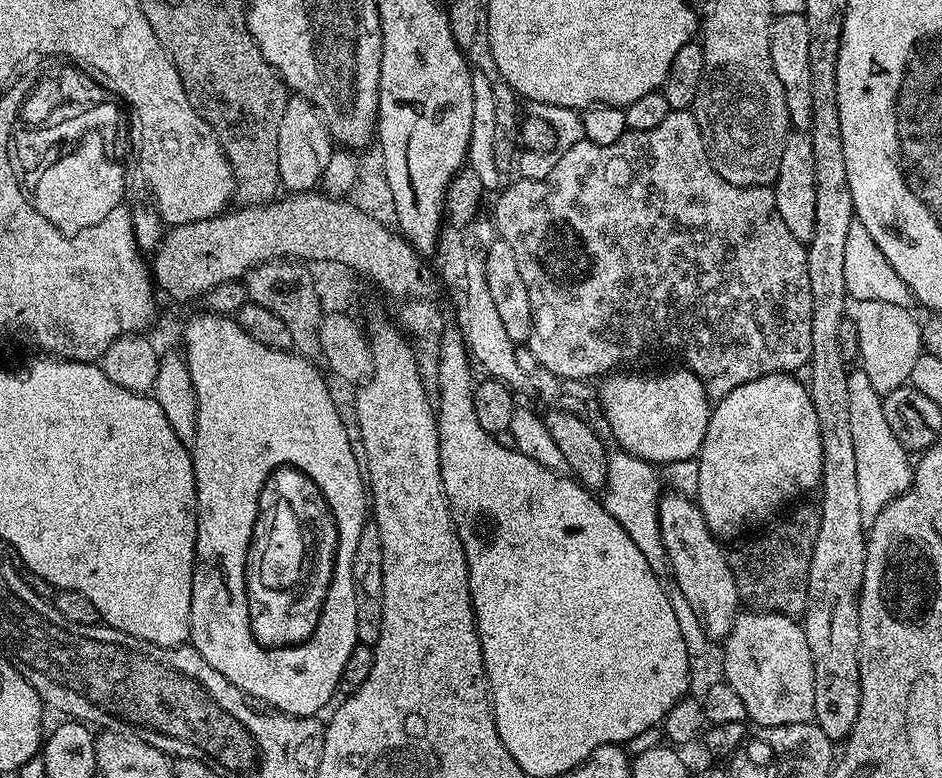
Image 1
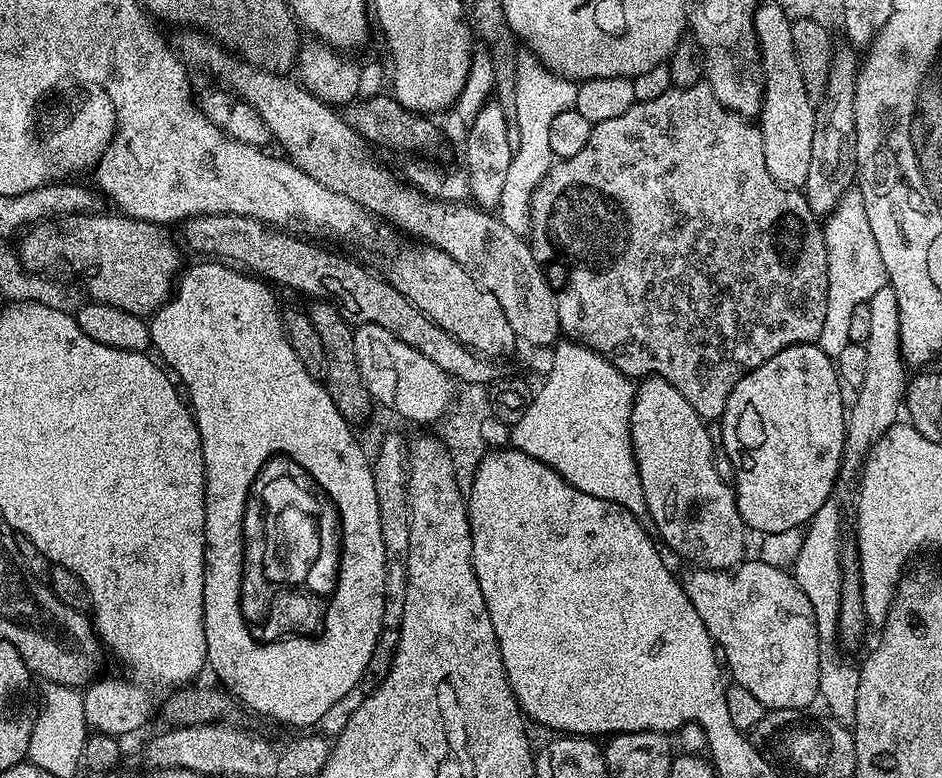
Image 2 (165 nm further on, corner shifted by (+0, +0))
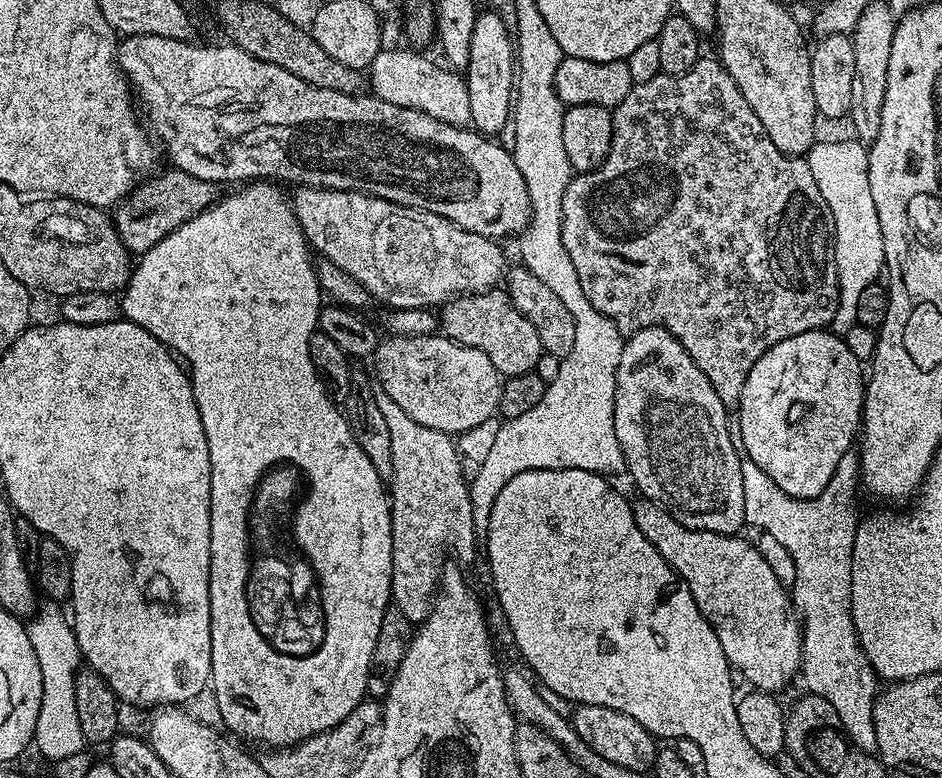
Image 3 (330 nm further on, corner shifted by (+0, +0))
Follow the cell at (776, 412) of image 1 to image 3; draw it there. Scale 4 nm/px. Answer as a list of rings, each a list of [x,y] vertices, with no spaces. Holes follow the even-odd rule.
[[[831,330],[794,334],[794,338],[786,338],[782,342],[778,342],[778,346],[770,346],[770,350],[766,350],[766,354],[762,354],[762,358],[758,358],[758,362],[754,362],[754,366],[746,378],[746,386],[742,386],[742,398],[738,405],[738,413],[740,412],[738,440],[742,445],[743,455],[757,463],[786,494],[800,500],[813,499],[816,495],[822,494],[827,483],[830,482],[830,478],[834,477],[842,456],[853,451],[854,444],[852,443],[858,440],[858,433],[862,428],[862,409],[866,389],[866,372],[864,374],[860,368],[863,368],[862,362],[850,350],[847,339]]]

